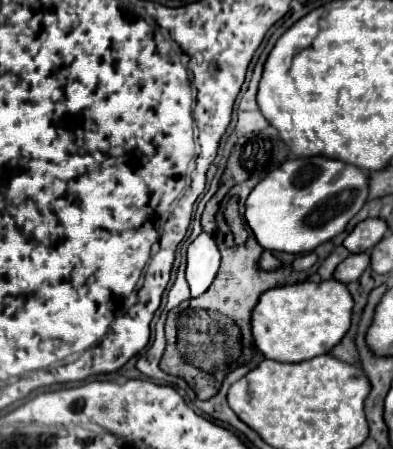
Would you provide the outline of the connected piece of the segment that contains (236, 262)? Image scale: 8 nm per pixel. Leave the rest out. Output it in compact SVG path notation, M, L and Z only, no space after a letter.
M218 221L214 239L222 253L220 271L204 295L188 301L188 307L180 313L178 319L166 319L168 343L160 361L160 369L170 375L182 377L194 389L198 399L210 399L212 395L216 395L222 379L238 365L252 359L250 313L258 303L258 297L266 289L290 283L282 281L284 273L280 273L280 269L260 269L258 263L264 249L260 249L254 237L248 237L246 243L236 245L226 221Z

